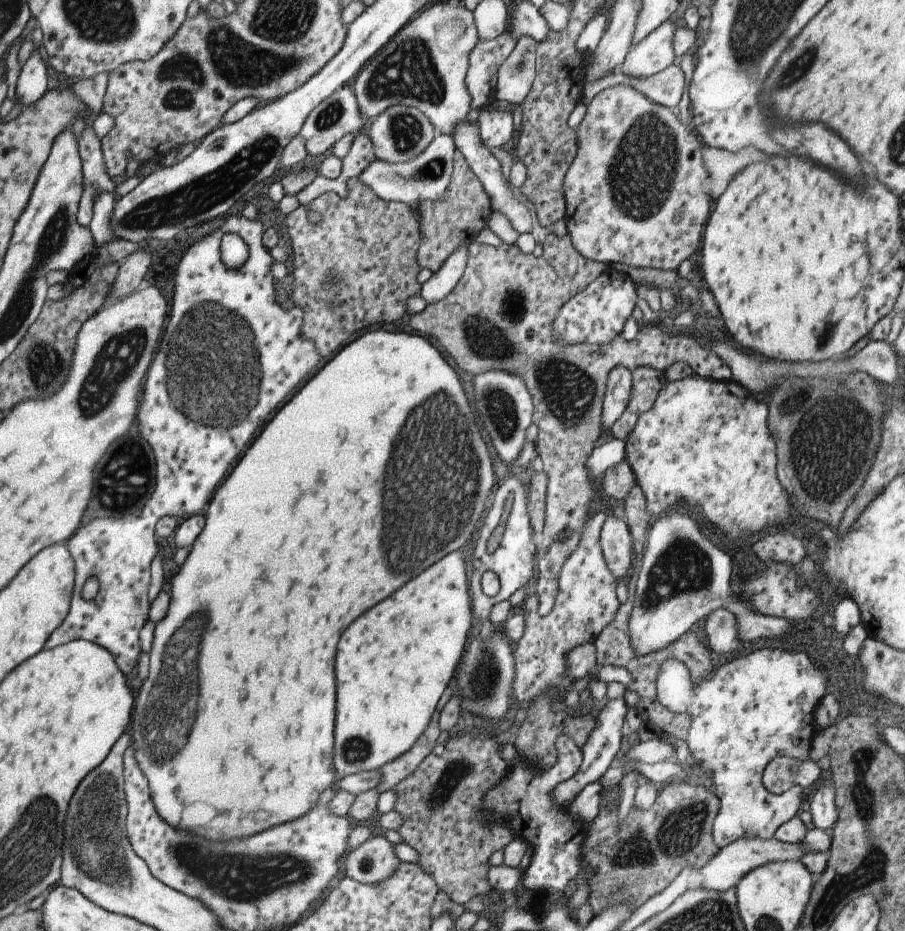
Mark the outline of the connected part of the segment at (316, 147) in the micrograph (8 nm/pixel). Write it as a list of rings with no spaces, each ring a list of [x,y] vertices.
[[[346,86],[336,90],[324,102],[318,104],[316,108],[310,112],[308,118],[304,122],[299,136],[303,139],[305,150],[310,156],[322,156],[324,152],[328,152],[333,145],[348,134],[359,134],[366,131],[370,124],[370,119],[366,119],[359,111],[355,95],[352,93],[350,86]]]

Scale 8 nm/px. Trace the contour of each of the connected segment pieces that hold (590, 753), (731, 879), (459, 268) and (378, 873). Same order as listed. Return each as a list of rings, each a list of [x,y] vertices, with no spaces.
[[[623,697],[609,700],[597,719],[597,726],[593,729],[585,746],[581,748],[583,751],[583,762],[578,773],[571,780],[556,786],[554,793],[552,793],[553,799],[559,805],[564,807],[570,805],[588,784],[599,782],[608,771],[618,751],[622,748],[622,726],[624,726],[627,708]]]
[[[816,827],[806,832],[806,836],[800,844],[780,842],[774,838],[770,840],[762,840],[758,837],[740,838],[740,840],[719,849],[718,854],[700,868],[703,881],[701,888],[706,891],[726,892],[730,888],[734,889],[738,881],[756,867],[769,862],[801,861],[802,856],[806,856],[808,852],[824,852],[828,851],[830,847],[830,834],[826,834],[824,830]]]
[[[468,243],[457,249],[433,276],[421,286],[421,297],[426,303],[443,300],[459,284],[467,264]]]
[[[376,836],[346,852],[342,874],[360,883],[375,884],[389,878],[400,863],[393,844]]]

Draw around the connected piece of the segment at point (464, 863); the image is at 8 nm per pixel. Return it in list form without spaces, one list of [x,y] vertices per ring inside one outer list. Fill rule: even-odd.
[[[455,733],[450,736],[447,740],[444,748],[444,753],[442,756],[436,756],[436,754],[430,754],[426,756],[426,759],[414,770],[414,773],[407,777],[405,780],[402,780],[402,783],[399,783],[394,789],[394,794],[396,795],[396,804],[394,804],[393,810],[398,812],[398,815],[404,819],[402,825],[396,830],[400,833],[400,837],[402,837],[402,841],[410,845],[410,847],[416,848],[418,850],[418,858],[420,859],[417,863],[423,872],[426,872],[433,880],[436,882],[437,888],[439,892],[444,892],[450,900],[454,903],[458,903],[460,905],[466,904],[466,902],[476,896],[487,896],[491,892],[491,887],[487,882],[487,875],[490,871],[489,859],[494,852],[503,850],[505,847],[510,844],[514,840],[513,833],[505,823],[501,823],[496,827],[491,826],[491,819],[488,819],[482,812],[482,800],[486,795],[486,792],[493,788],[508,772],[507,763],[500,757],[501,748],[496,748],[496,744],[494,744],[494,740],[492,738],[486,738],[486,736],[481,736],[478,738],[472,738],[468,734],[468,736],[457,737]]]

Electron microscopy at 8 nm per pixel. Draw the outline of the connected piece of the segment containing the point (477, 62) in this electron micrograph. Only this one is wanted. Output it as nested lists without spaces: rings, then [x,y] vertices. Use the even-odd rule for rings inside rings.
[[[507,28],[503,34],[500,34],[500,36],[495,37],[493,40],[482,41],[480,39],[476,46],[474,46],[472,53],[469,55],[469,68],[465,77],[467,90],[471,97],[471,108],[474,113],[492,104],[497,88],[499,69],[503,66],[506,58],[512,55],[516,44],[517,39],[512,36]]]

